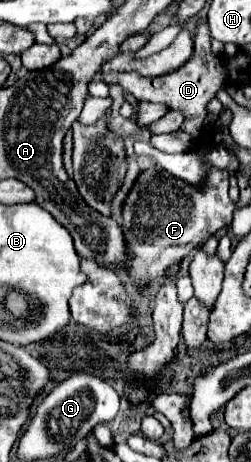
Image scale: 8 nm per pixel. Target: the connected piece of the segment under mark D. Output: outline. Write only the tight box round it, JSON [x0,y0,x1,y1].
[103,17,227,137]

